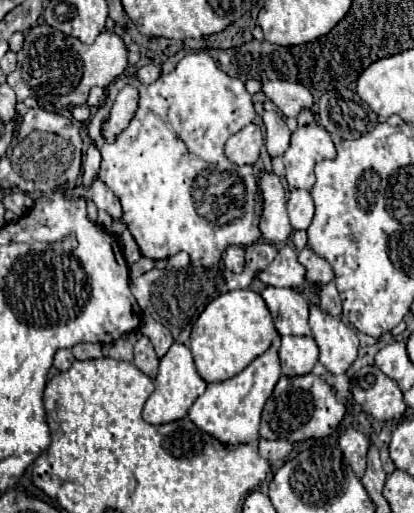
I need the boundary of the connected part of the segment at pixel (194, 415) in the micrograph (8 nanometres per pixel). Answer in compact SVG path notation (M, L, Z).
M279 336L273 340L273 346L265 354L255 358L237 376L223 382L207 384L207 390L193 402L189 410L189 420L197 424L197 428L209 432L215 440L221 440L221 444L225 444L227 448L235 448L237 444L255 444L259 440L261 410L281 376L277 342L279 342Z

